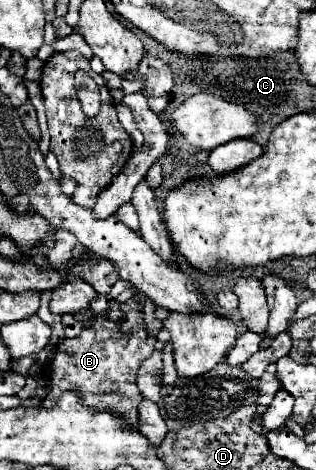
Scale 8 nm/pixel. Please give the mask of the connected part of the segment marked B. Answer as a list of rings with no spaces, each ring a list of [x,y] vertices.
[[[129,299],[127,303],[121,303],[125,317],[121,323],[113,323],[107,321],[105,315],[95,315],[95,323],[81,331],[75,339],[61,339],[57,345],[57,355],[53,359],[53,363],[47,367],[47,377],[51,379],[51,393],[42,399],[41,405],[45,408],[51,408],[56,405],[61,394],[68,390],[77,391],[81,395],[81,399],[95,409],[115,409],[117,413],[121,413],[127,421],[137,423],[139,415],[137,415],[137,405],[143,399],[141,391],[137,389],[137,369],[141,367],[144,361],[147,361],[153,351],[155,351],[155,337],[151,337],[145,327],[143,327],[143,317],[141,317],[141,303]]]

